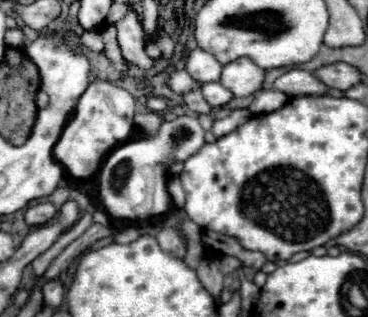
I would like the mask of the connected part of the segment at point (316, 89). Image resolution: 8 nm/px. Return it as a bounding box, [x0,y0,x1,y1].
[273,68,327,98]

